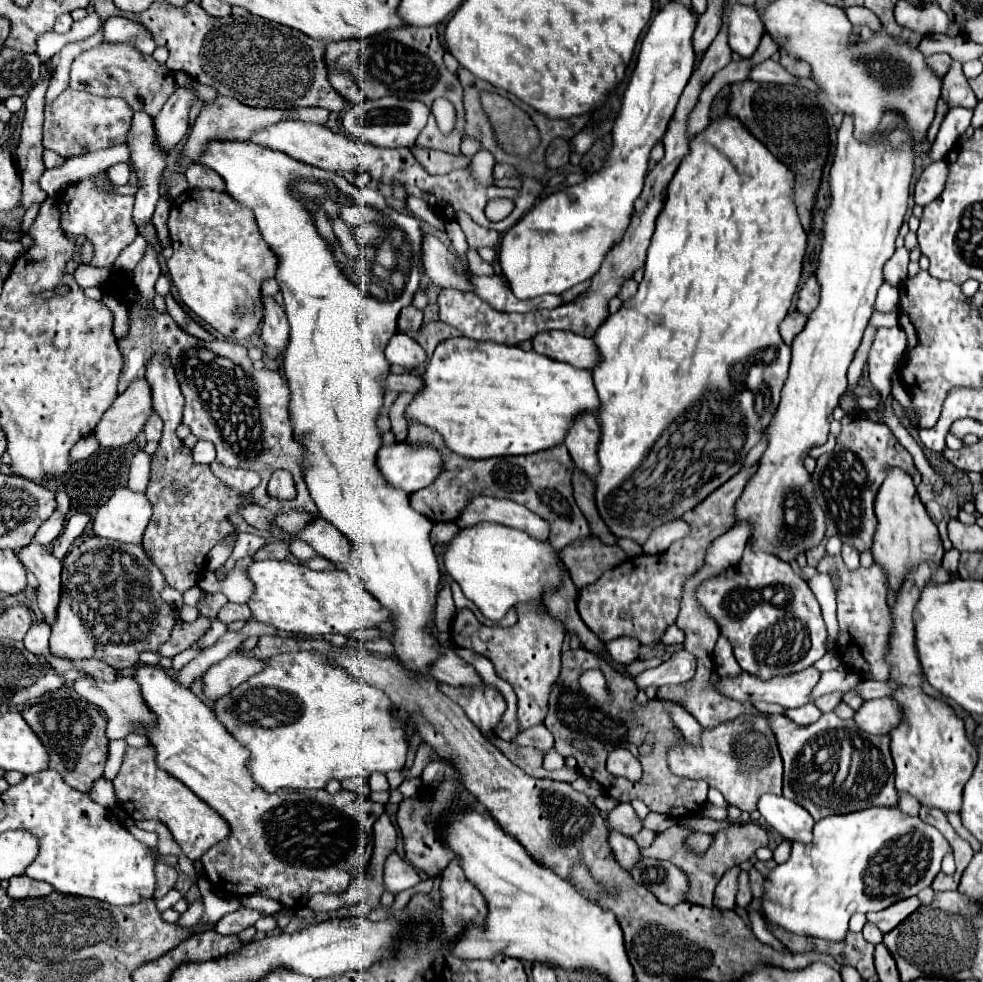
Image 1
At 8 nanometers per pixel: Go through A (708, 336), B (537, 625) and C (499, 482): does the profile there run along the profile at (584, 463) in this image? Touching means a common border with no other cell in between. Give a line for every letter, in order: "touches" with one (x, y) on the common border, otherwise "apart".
A: touches (598, 443)
B: apart
C: touches (569, 454)

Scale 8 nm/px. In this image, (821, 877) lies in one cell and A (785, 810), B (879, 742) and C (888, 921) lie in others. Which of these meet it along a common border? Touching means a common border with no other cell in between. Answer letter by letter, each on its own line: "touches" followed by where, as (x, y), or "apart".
A: touches (810, 836)
B: touches (855, 811)
C: touches (891, 904)

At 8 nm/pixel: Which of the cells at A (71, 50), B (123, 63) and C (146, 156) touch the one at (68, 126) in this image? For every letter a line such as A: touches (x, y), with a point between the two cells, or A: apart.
A: touches (57, 96)
B: touches (103, 96)
C: touches (129, 127)

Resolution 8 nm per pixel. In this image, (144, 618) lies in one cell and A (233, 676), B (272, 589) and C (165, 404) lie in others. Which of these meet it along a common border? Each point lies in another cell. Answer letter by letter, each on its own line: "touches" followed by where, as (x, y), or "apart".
A: apart
B: apart
C: touches (154, 563)

